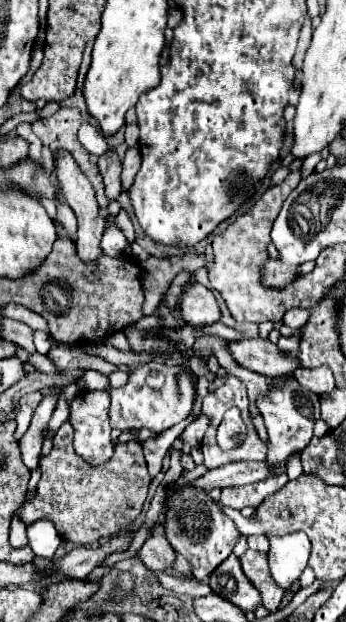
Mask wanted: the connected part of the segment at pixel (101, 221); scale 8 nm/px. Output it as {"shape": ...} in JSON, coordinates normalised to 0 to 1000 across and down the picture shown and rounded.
{"shape":[[[168,240],[162,243],[162,256],[156,256],[156,272],[150,278],[162,281],[168,288],[168,301],[173,301],[173,310],[185,317],[185,323],[208,333],[208,339],[220,342],[225,349],[225,384],[220,384],[220,400],[225,400],[225,410],[237,420],[272,420],[295,404],[289,404],[289,384],[295,384],[295,375],[301,375],[301,362],[306,362],[306,352],[289,349],[289,339],[283,339],[283,326],[277,326],[277,317],[272,317],[272,304],[260,297],[260,291],[249,288],[249,281],[231,275],[231,268],[220,265],[214,252],[191,243],[191,240]]]}

